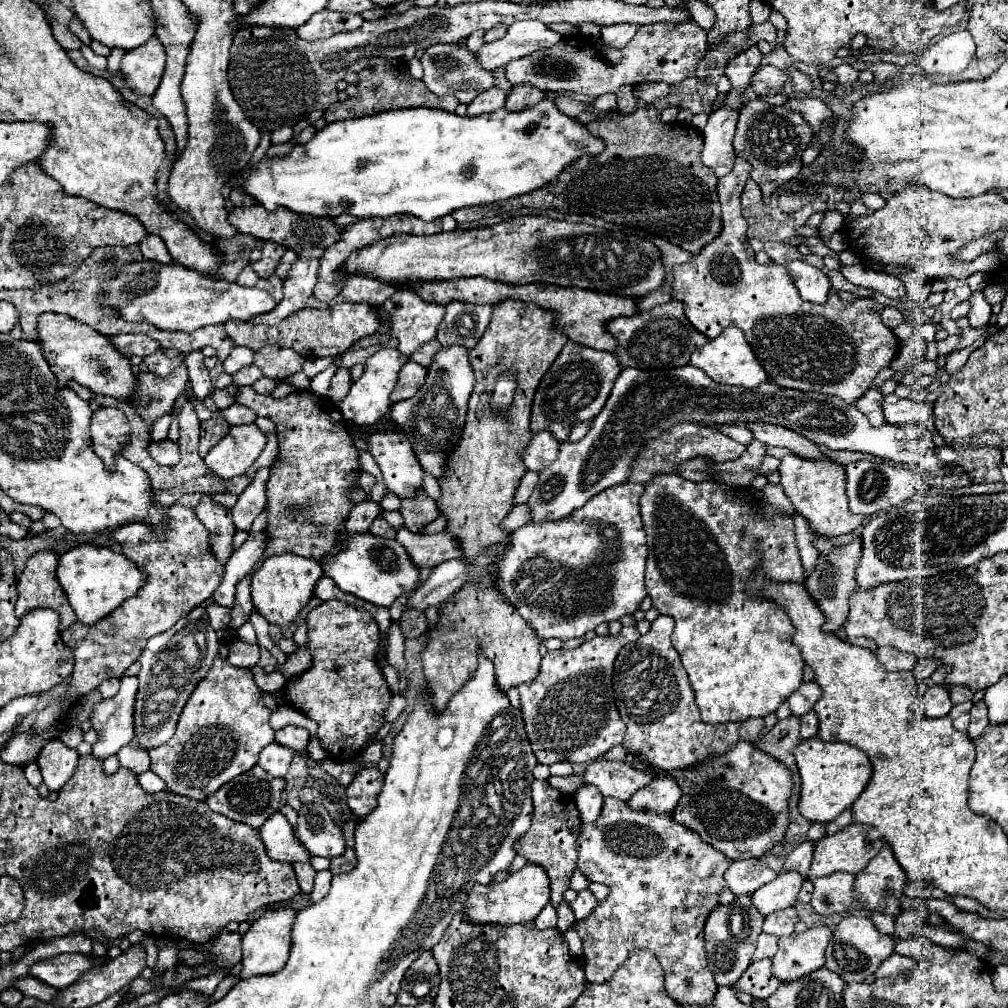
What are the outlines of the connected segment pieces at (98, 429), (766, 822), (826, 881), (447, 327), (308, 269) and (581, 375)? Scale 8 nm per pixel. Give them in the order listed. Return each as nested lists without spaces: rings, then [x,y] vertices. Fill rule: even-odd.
[[[101,406],[91,416],[91,442],[95,454],[107,464],[107,468],[113,468],[113,456],[119,452],[121,444],[127,440],[129,434],[129,422],[125,414],[111,406]]]
[[[739,742],[723,756],[685,770],[673,770],[683,796],[673,810],[675,820],[695,830],[707,844],[731,860],[765,856],[787,832],[791,772],[751,742]]]
[[[837,872],[825,878],[815,878],[811,906],[823,916],[833,914],[833,912],[859,910],[859,900],[855,896],[853,882],[855,882],[855,876],[847,872]]]
[[[447,304],[447,314],[439,324],[437,340],[443,346],[459,344],[471,350],[483,336],[491,320],[491,306],[487,304]]]
[[[299,258],[291,270],[289,276],[285,278],[285,296],[277,304],[275,310],[253,318],[257,324],[279,324],[283,318],[287,318],[293,312],[299,312],[305,308],[307,298],[313,294],[313,288],[317,284],[317,270],[319,270],[319,260],[303,260]]]
[[[569,340],[555,358],[555,362],[551,364],[551,368],[547,370],[547,374],[543,376],[541,386],[535,392],[531,412],[531,432],[549,430],[561,442],[567,440],[571,426],[575,426],[577,422],[591,420],[601,412],[621,370],[623,366],[619,364],[615,354],[599,352]]]

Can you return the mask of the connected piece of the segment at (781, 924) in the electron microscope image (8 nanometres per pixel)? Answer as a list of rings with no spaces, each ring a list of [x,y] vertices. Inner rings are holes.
[[[787,908],[787,910],[779,910],[779,912],[773,912],[771,916],[765,918],[765,926],[763,926],[763,932],[765,934],[789,934],[793,932],[793,924],[797,920],[797,912],[793,908]]]

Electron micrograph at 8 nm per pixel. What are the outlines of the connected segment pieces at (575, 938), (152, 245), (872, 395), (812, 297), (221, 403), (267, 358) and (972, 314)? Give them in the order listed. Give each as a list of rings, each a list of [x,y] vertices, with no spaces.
[[[571,928],[571,930],[567,930],[565,934],[565,940],[567,940],[567,944],[569,944],[569,950],[571,950],[571,954],[573,956],[583,956],[583,950],[581,950],[581,938],[579,938],[579,934]]]
[[[147,234],[139,242],[139,246],[141,246],[141,254],[143,254],[145,260],[155,260],[155,262],[161,262],[161,264],[171,264],[173,262],[165,244],[163,244],[163,240],[155,234]]]
[[[867,390],[857,402],[855,406],[869,418],[869,422],[873,426],[881,426],[885,424],[885,416],[883,416],[883,408],[881,408],[881,402],[883,402],[883,394],[879,390]]]
[[[789,260],[785,262],[785,268],[803,300],[815,304],[823,304],[827,300],[831,284],[829,278],[819,268],[807,264],[805,260]]]
[[[229,386],[229,388],[223,388],[223,390],[215,390],[213,394],[211,394],[211,398],[213,398],[213,402],[215,402],[215,406],[217,408],[227,408],[227,406],[231,406],[231,404],[235,404],[235,400],[233,400],[233,392],[237,390],[237,386]]]
[[[265,346],[259,352],[255,352],[255,366],[259,366],[261,372],[269,378],[291,376],[293,370],[301,370],[303,362],[305,362],[305,358],[299,356],[291,348]]]
[[[977,290],[969,296],[969,304],[971,304],[971,310],[967,314],[969,318],[969,324],[973,328],[983,328],[989,324],[989,318],[991,318],[991,306],[987,304],[985,296],[983,296],[983,290]]]

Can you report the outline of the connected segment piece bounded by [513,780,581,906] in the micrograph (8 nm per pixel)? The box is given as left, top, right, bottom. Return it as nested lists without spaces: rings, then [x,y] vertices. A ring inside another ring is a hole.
[[[535,780],[531,784],[531,790],[533,790],[533,824],[523,836],[515,840],[513,848],[517,854],[525,856],[533,864],[539,864],[547,872],[551,880],[551,904],[557,906],[561,904],[563,900],[561,896],[569,888],[569,876],[577,866],[575,840],[577,840],[577,830],[581,828],[581,818],[575,808],[575,800],[551,788],[547,782]]]

